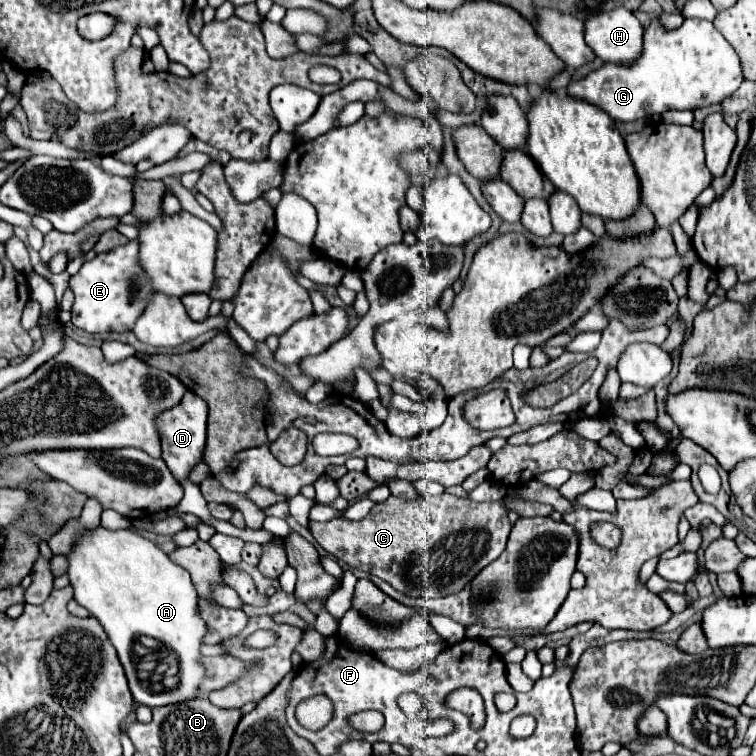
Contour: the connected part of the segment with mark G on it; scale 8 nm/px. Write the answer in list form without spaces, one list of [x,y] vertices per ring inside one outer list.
[[[686,19],[680,29],[664,31],[660,21],[652,21],[644,33],[644,47],[634,65],[614,65],[604,63],[598,71],[588,73],[584,79],[572,81],[568,85],[568,95],[584,99],[600,109],[604,109],[616,121],[636,121],[648,115],[660,115],[668,109],[696,109],[712,103],[720,103],[724,97],[732,95],[742,83],[742,65],[734,47],[718,33],[712,21]]]

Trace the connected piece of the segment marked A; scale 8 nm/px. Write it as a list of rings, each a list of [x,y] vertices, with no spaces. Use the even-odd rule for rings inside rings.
[[[102,525],[82,531],[66,559],[74,599],[78,605],[86,607],[108,633],[108,639],[118,651],[120,663],[126,671],[133,699],[148,707],[160,707],[200,695],[198,685],[204,675],[204,667],[198,659],[202,657],[202,637],[208,629],[198,613],[198,593],[186,569],[172,563],[160,547],[134,529],[110,531]],[[142,635],[152,637],[174,651],[180,667],[178,685],[174,689],[156,693],[154,689],[142,686],[132,653],[134,643]]]

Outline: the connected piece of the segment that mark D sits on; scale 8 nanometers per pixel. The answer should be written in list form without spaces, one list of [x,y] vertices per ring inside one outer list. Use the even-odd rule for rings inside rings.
[[[186,391],[182,401],[176,407],[172,407],[156,417],[156,429],[158,429],[160,441],[162,441],[162,459],[166,461],[168,469],[172,471],[172,475],[178,481],[182,481],[182,477],[188,477],[190,469],[200,461],[200,457],[204,453],[206,417],[208,417],[206,401],[200,399],[192,391]]]

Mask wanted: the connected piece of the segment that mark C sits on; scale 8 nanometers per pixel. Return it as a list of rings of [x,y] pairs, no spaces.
[[[450,493],[434,499],[416,501],[398,501],[398,497],[388,497],[382,503],[376,503],[372,511],[360,519],[350,521],[344,517],[330,519],[326,523],[310,523],[316,543],[334,559],[344,561],[346,565],[366,571],[390,583],[396,591],[402,591],[412,597],[444,597],[458,593],[466,583],[470,583],[486,565],[490,565],[506,547],[510,533],[508,511],[502,509],[502,501],[494,503],[476,503],[470,499],[458,499]]]

